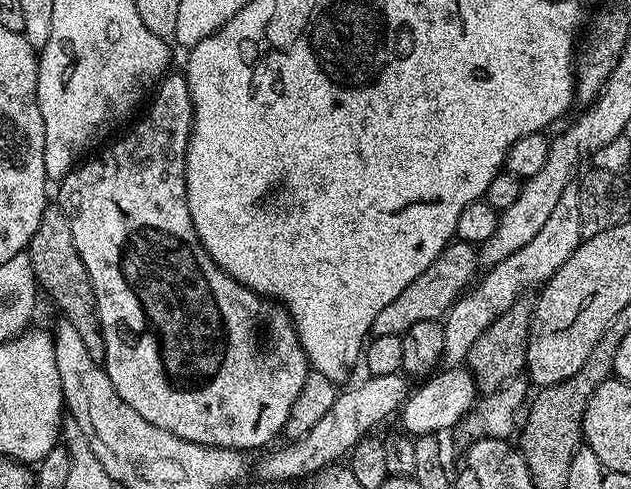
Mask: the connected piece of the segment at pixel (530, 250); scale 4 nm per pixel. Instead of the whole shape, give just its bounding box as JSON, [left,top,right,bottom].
[442,185,584,367]

